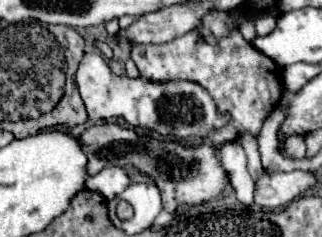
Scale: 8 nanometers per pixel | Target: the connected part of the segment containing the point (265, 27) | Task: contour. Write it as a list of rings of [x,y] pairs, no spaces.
[[[272,16],[260,18],[260,20],[256,22],[256,34],[258,34],[258,36],[266,36],[266,34],[270,34],[274,28],[276,28],[276,20],[274,20]]]

